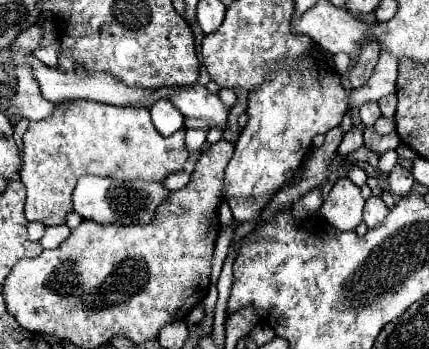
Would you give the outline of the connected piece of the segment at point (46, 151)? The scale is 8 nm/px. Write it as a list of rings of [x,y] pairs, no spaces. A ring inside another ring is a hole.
[[[61,102],[57,104],[55,112],[41,120],[29,122],[27,132],[23,136],[23,166],[21,166],[21,182],[27,188],[27,202],[25,202],[25,216],[29,222],[41,222],[45,226],[61,226],[69,212],[73,212],[71,192],[75,182],[85,176],[103,176],[115,180],[129,180],[141,178],[145,182],[161,182],[163,170],[183,170],[183,164],[189,156],[183,140],[183,132],[175,136],[163,138],[151,124],[151,116],[147,108],[117,108],[107,104],[93,104],[93,102]]]

